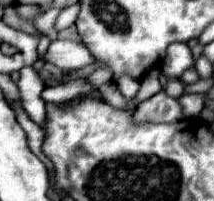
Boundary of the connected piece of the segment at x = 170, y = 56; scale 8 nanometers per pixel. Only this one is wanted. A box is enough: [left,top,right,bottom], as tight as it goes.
[162,43,194,77]

